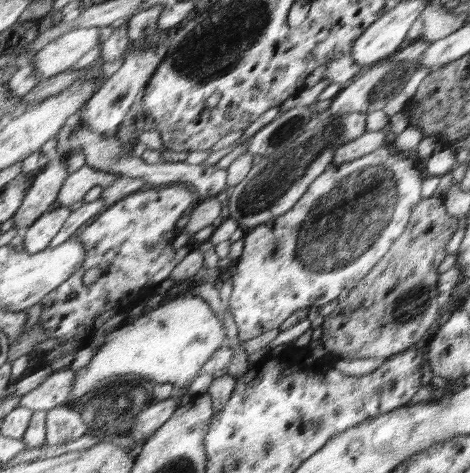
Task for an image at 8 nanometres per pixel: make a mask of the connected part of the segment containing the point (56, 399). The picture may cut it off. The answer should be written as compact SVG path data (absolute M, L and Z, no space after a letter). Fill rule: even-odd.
M72 369L56 371L44 384L23 395L19 406L25 406L34 411L51 411L66 404L73 391L78 371Z

